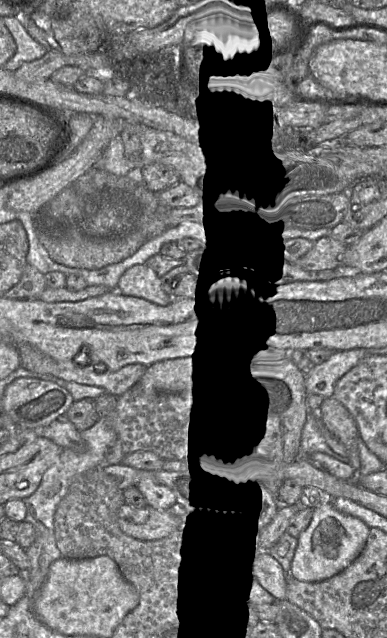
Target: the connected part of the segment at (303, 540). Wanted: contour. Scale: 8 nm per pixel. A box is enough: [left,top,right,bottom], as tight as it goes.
[291,496,370,583]

